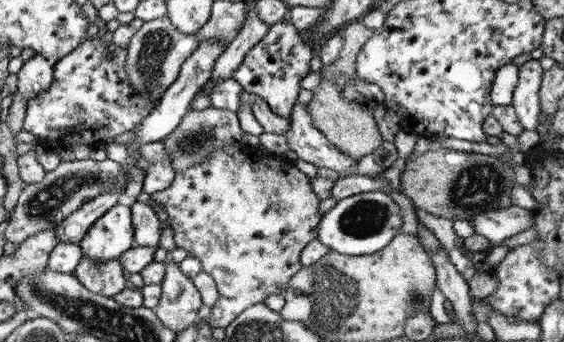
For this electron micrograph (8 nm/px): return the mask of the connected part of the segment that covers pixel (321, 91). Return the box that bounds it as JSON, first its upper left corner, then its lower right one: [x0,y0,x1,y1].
[304,21,383,160]

